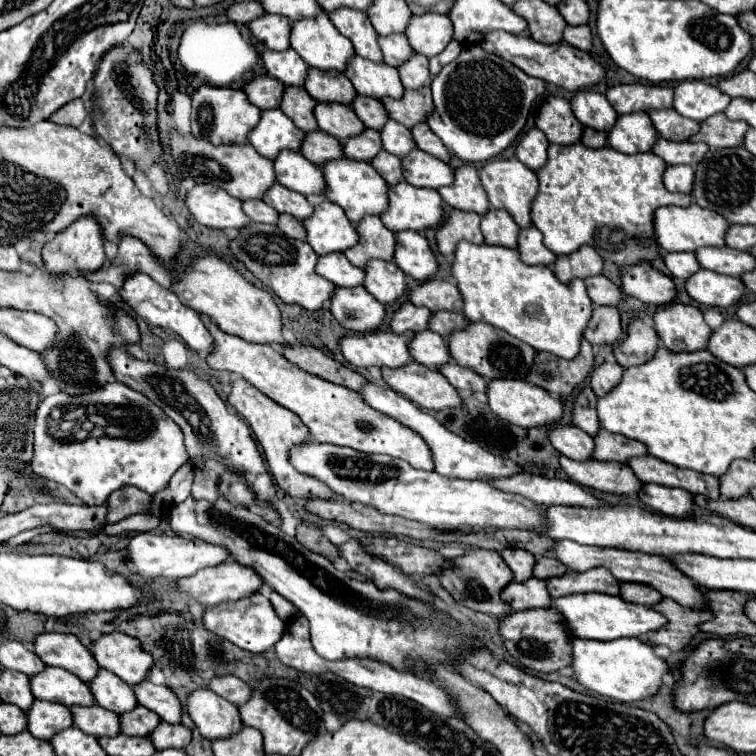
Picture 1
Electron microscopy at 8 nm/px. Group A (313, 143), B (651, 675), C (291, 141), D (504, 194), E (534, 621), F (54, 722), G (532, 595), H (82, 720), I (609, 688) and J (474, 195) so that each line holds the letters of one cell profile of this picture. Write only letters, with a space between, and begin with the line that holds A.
A
B I
C
D
E
F
G
H
J

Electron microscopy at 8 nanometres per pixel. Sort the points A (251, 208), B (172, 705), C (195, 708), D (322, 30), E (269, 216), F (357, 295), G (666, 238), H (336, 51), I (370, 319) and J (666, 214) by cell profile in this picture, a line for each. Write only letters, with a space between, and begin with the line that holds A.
A E
B
C
D H
F I
G J

